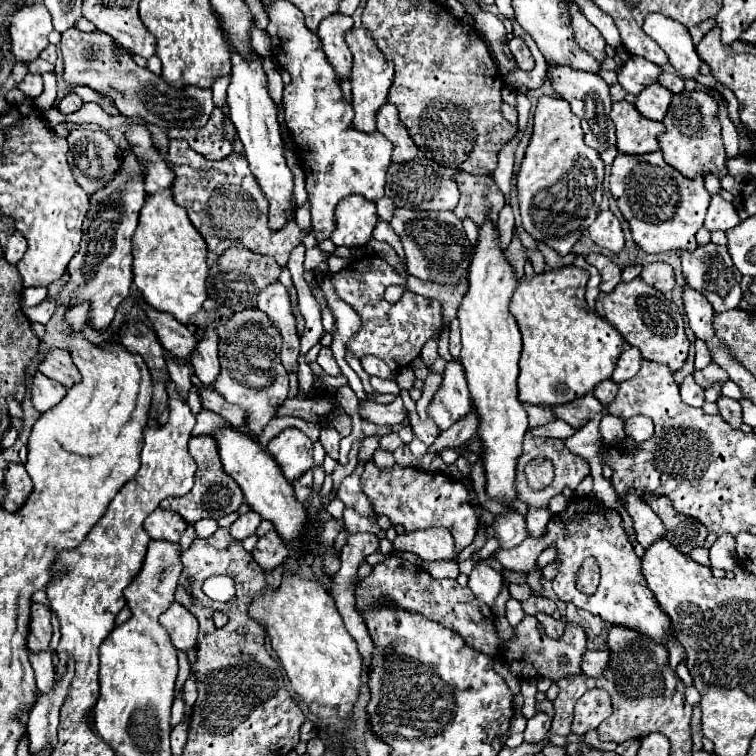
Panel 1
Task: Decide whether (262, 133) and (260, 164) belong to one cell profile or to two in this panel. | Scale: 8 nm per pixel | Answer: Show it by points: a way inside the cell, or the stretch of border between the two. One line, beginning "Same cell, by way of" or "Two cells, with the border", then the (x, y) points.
Same cell, by way of (259, 149)

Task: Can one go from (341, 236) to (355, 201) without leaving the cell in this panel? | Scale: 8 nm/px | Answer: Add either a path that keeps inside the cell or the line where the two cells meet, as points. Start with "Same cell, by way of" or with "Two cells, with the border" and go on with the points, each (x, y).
Same cell, by way of (351, 220)

